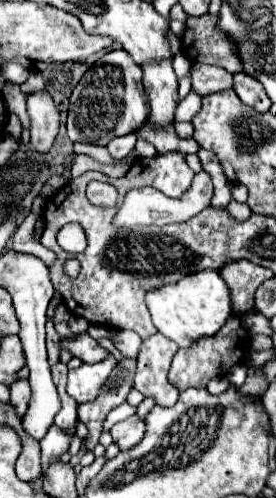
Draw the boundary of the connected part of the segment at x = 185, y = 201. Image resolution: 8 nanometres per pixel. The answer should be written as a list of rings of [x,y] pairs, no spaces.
[[[199,171],[193,177],[193,183],[189,187],[189,191],[185,191],[185,195],[181,195],[179,199],[171,199],[165,197],[161,191],[151,189],[151,187],[141,187],[141,189],[133,189],[127,193],[121,211],[115,215],[115,223],[123,225],[123,227],[135,227],[135,225],[169,225],[169,223],[183,223],[187,219],[191,219],[193,215],[199,215],[205,207],[209,207],[213,197],[213,183],[209,173]]]

